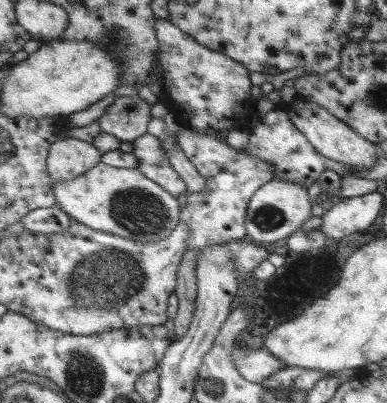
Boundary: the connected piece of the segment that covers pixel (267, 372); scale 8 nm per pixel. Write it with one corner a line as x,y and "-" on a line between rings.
235,348
232,350
232,354
240,373
248,381
260,385
263,385
271,375
286,366
277,355
264,348
258,350

